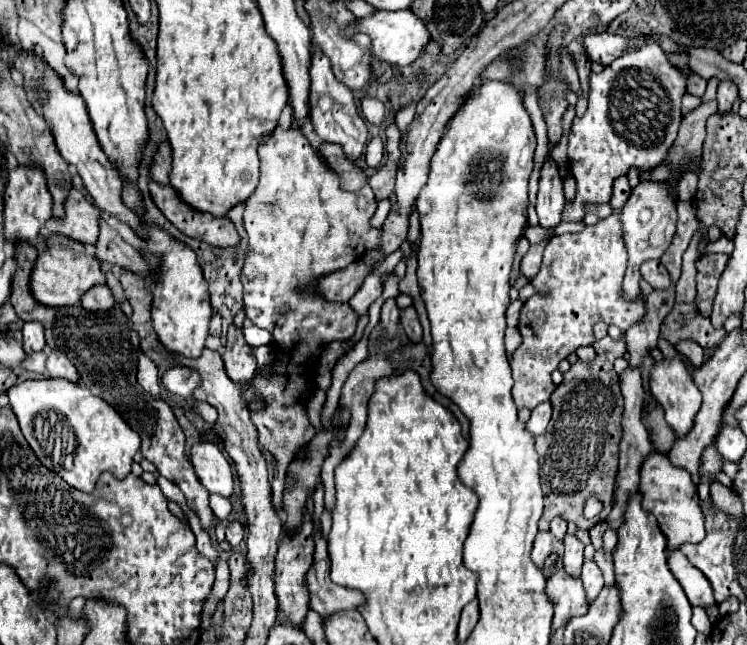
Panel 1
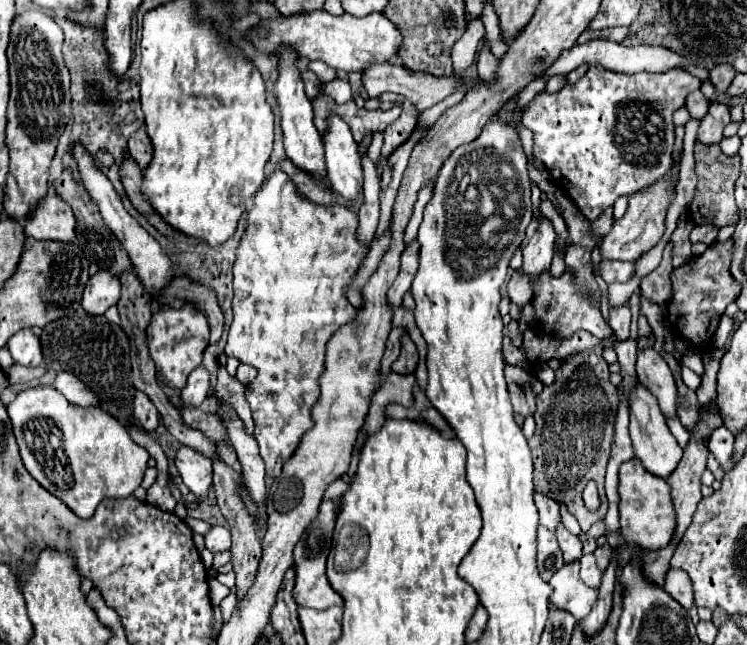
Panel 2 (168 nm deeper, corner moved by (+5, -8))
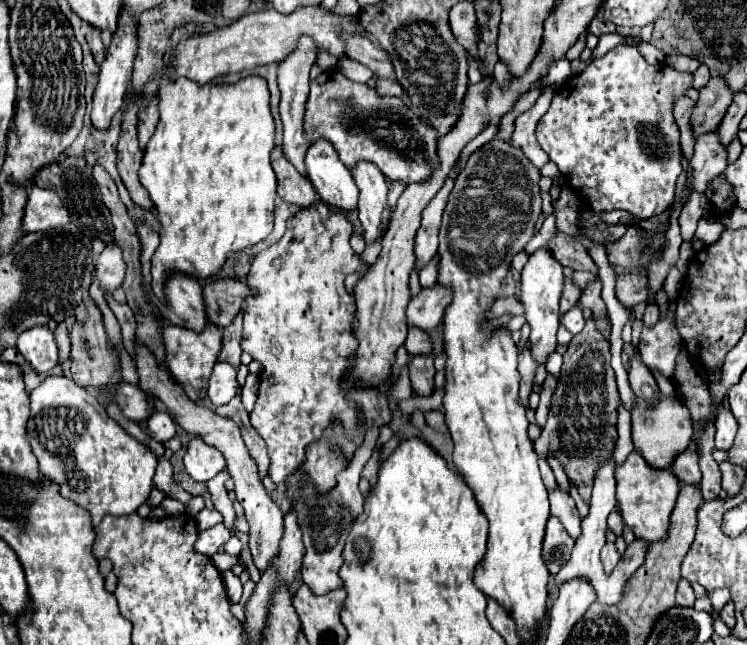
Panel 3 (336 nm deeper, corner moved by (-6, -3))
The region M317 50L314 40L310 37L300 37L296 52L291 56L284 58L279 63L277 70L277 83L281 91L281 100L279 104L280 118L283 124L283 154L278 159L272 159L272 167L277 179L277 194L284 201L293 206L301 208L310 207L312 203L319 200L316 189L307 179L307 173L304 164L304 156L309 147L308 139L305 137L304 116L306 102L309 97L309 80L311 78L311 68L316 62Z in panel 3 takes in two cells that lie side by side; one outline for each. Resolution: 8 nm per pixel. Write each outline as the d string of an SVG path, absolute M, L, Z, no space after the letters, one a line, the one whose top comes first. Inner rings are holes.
M300 37L296 52L291 53L291 56L284 58L284 61L279 63L277 70L277 83L281 91L281 100L279 104L280 118L283 124L283 154L288 158L291 165L296 167L297 172L301 176L307 176L304 156L309 147L308 139L305 137L304 116L306 102L309 97L309 80L311 78L311 68L316 62L317 50L314 40L310 37Z
M286 156L272 159L271 164L276 174L277 194L286 203L304 208L319 200L311 181L307 176L301 176Z

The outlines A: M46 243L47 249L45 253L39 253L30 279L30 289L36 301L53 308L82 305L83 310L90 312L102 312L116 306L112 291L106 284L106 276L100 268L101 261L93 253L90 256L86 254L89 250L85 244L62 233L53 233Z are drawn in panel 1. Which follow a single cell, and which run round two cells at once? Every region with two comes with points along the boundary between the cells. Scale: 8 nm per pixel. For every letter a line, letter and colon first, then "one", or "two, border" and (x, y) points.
A: two, border (105, 283), (93, 285), (81, 297), (78, 302), (79, 304)

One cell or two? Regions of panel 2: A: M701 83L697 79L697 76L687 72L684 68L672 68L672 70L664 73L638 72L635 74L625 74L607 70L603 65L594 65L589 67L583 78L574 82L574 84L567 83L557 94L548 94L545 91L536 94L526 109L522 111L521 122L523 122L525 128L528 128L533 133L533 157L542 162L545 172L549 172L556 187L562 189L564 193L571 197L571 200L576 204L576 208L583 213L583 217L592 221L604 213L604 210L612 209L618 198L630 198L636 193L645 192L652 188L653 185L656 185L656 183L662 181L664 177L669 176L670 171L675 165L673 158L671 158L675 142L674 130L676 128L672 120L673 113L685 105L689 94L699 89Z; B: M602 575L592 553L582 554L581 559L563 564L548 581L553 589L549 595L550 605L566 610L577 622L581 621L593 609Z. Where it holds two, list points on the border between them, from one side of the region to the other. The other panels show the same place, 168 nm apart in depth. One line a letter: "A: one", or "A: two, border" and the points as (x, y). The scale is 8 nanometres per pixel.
A: one
B: two, border (580, 559), (579, 576), (589, 586), (597, 588)

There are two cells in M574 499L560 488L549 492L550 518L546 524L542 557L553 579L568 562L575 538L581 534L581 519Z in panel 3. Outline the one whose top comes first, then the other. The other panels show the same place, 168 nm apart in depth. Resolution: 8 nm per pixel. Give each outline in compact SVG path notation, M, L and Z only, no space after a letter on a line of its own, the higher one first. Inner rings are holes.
M560 488L549 492L550 514L551 516L558 516L572 539L580 537L582 523L574 502L569 493L563 492Z
M550 516L546 524L542 557L553 579L568 562L575 539L564 529L558 516Z

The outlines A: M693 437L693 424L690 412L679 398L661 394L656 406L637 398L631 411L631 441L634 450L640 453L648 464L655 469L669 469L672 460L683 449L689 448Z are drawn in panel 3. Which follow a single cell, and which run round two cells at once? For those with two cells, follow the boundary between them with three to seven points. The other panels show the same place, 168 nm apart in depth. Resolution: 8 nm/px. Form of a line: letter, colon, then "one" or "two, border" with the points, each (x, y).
A: one

